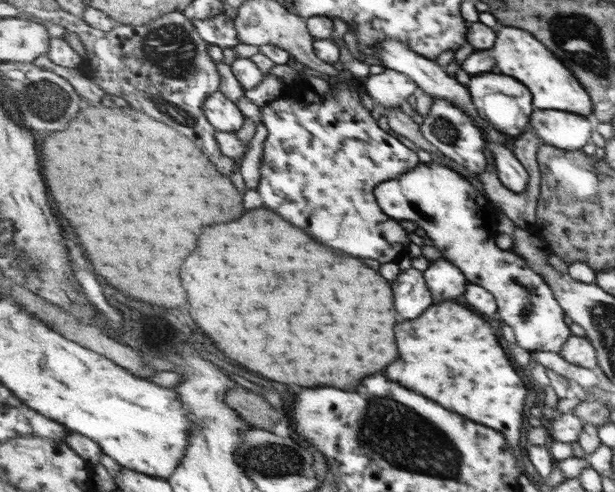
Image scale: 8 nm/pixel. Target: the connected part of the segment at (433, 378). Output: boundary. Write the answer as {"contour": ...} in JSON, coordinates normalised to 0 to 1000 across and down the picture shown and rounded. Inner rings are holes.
{"contour":[[[724,612],[694,628],[681,648],[649,657],[646,697],[652,701],[652,726],[646,738],[675,750],[629,750],[633,770],[639,766],[642,774],[652,774],[652,783],[665,783],[665,791],[678,791],[678,799],[717,815],[724,831],[737,831],[769,856],[815,872],[841,939],[850,947],[844,900],[860,795],[831,742],[802,665],[789,648],[746,616]]]}

